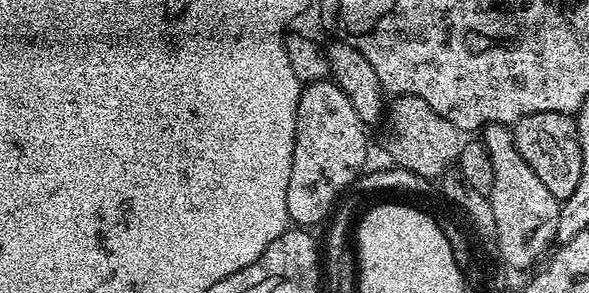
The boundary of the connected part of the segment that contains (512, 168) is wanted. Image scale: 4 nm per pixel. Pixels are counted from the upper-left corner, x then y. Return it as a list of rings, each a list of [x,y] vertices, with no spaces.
[[[487,124],[483,128],[483,142],[487,153],[491,153],[491,165],[495,168],[495,185],[488,198],[495,215],[496,246],[512,265],[528,269],[541,254],[544,256],[554,246],[561,203],[551,193],[551,189],[539,181],[535,169],[531,169],[531,165],[519,157],[512,130],[506,124]]]

